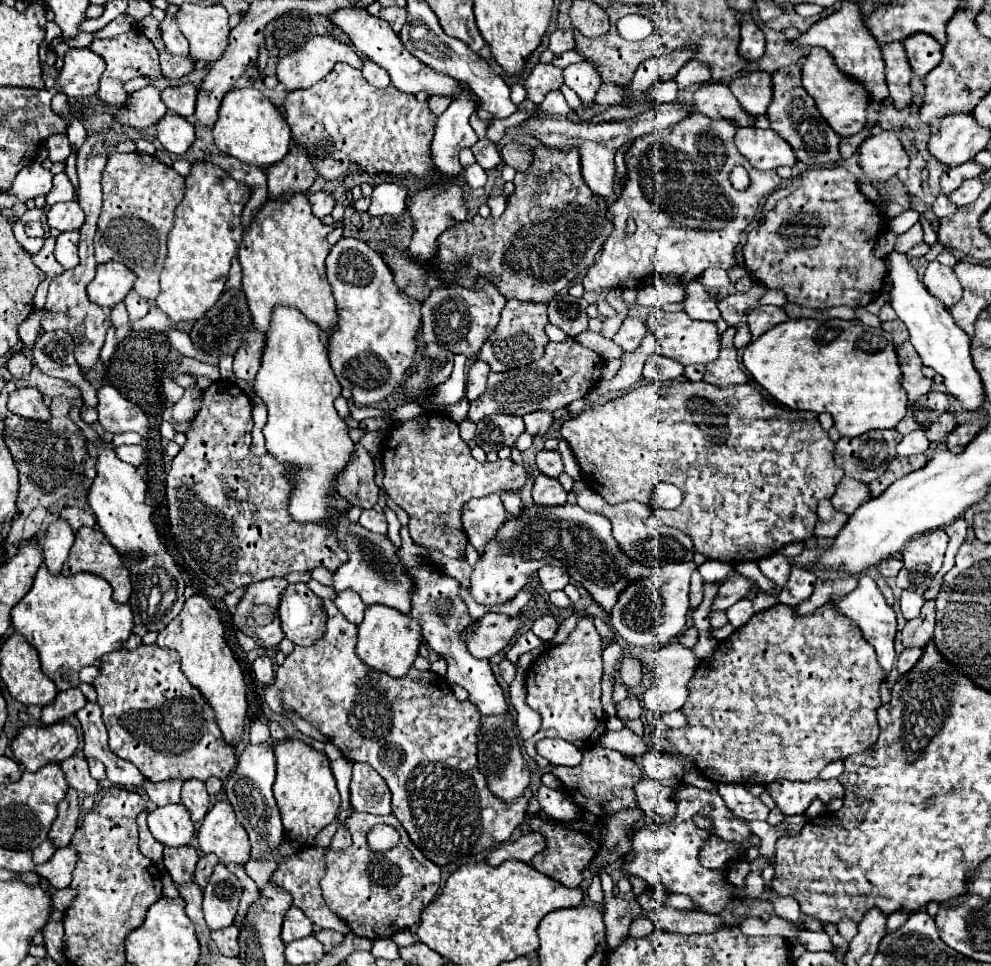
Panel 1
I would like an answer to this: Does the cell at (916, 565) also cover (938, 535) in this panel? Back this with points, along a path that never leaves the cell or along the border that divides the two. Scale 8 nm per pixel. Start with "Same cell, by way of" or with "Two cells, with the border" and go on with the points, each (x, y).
Same cell, by way of (930, 551)

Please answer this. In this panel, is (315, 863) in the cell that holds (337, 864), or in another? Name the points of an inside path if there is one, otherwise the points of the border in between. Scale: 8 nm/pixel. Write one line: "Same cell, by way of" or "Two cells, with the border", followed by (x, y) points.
Two cells, with the border (327, 848), (326, 875), (320, 881), (323, 898), (326, 905), (348, 925), (351, 932)

